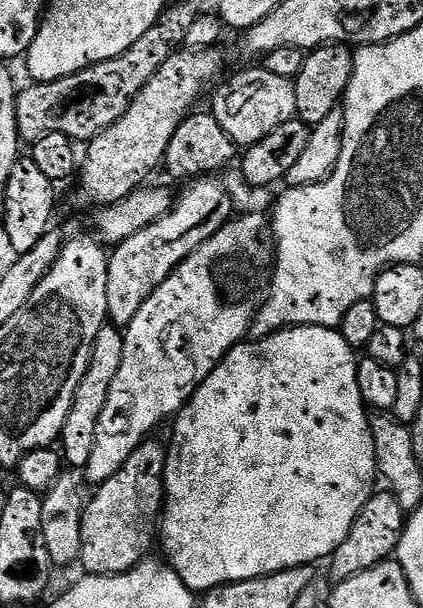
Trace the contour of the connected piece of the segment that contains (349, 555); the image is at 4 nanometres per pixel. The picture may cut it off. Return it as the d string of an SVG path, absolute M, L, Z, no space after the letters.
M382 489L371 496L367 505L363 505L359 517L355 517L351 533L347 533L343 545L339 545L339 549L335 549L327 560L329 575L333 581L350 579L371 569L377 563L386 562L397 550L406 518L406 511L401 508L392 491Z

